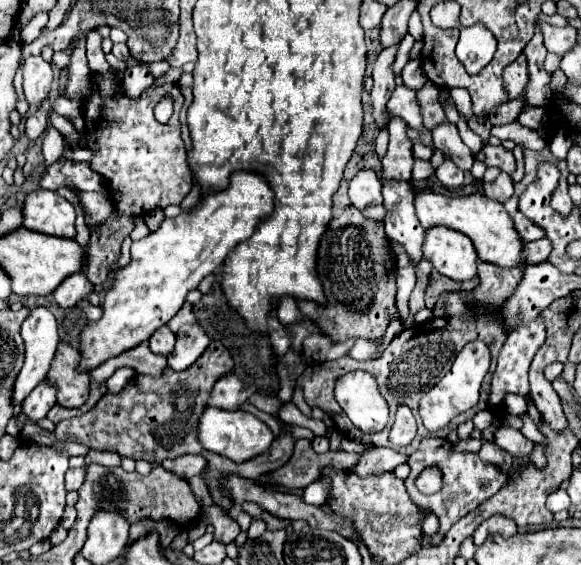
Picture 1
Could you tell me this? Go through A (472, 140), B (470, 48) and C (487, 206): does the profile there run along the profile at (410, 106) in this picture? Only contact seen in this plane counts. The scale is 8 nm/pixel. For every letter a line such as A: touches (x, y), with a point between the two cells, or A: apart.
A: apart
B: apart
C: apart

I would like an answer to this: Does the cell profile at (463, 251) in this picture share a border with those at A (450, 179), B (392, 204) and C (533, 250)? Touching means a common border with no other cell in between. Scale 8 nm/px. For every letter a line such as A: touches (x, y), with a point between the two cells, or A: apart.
A: apart
B: touches (422, 244)
C: apart

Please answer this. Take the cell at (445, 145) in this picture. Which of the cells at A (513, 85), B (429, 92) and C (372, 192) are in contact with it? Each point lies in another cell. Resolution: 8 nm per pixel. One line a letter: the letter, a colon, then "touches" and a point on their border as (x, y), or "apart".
A: apart
B: touches (437, 124)
C: apart

